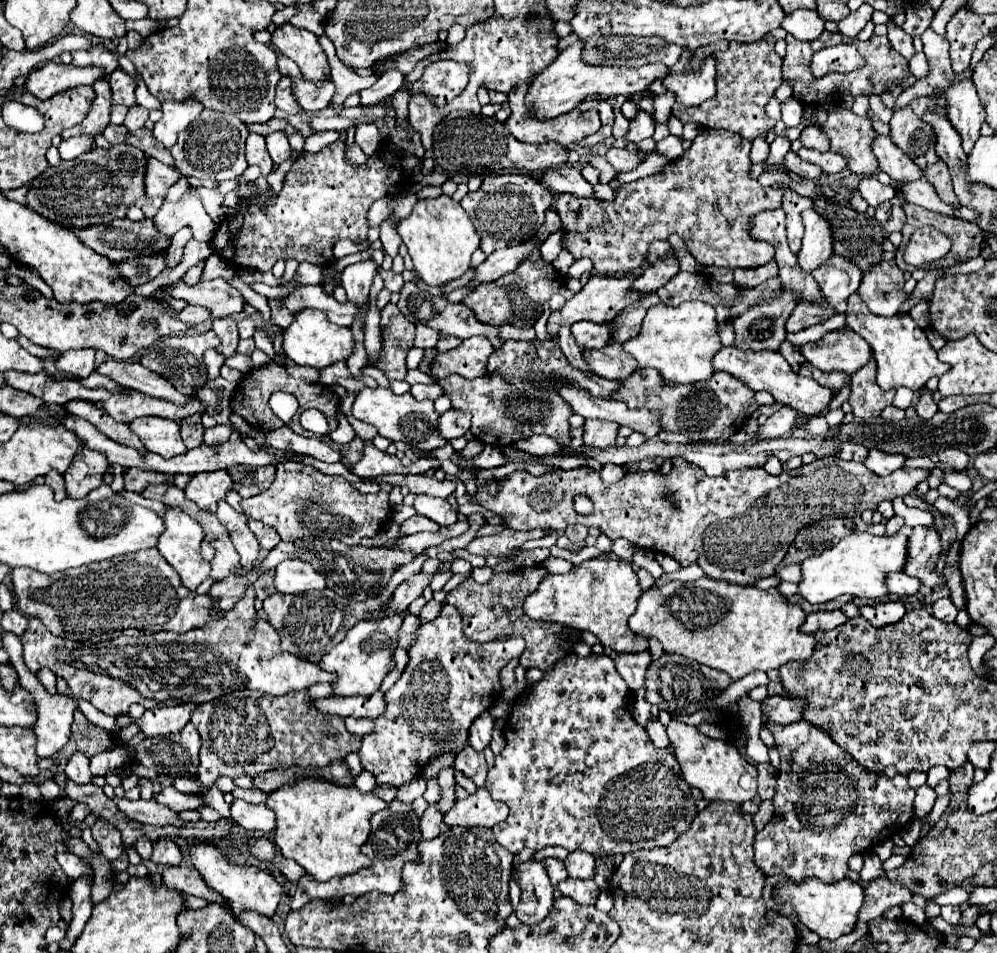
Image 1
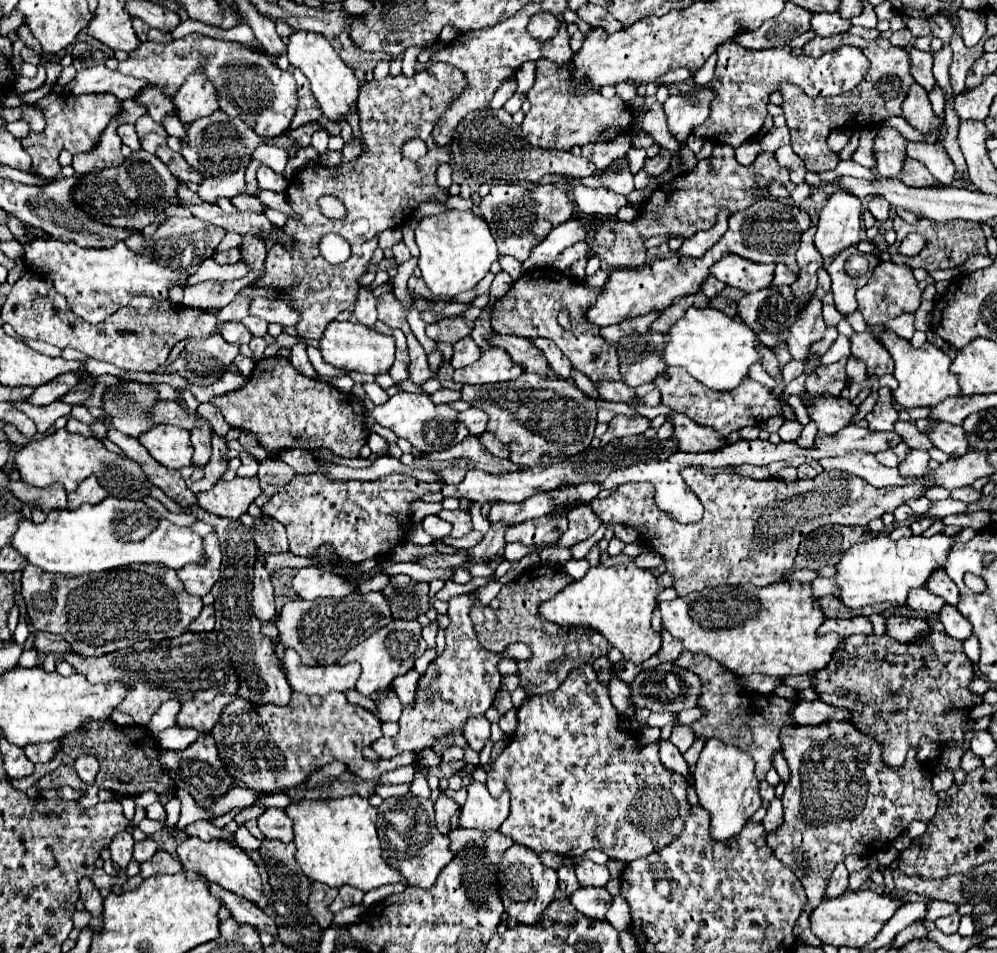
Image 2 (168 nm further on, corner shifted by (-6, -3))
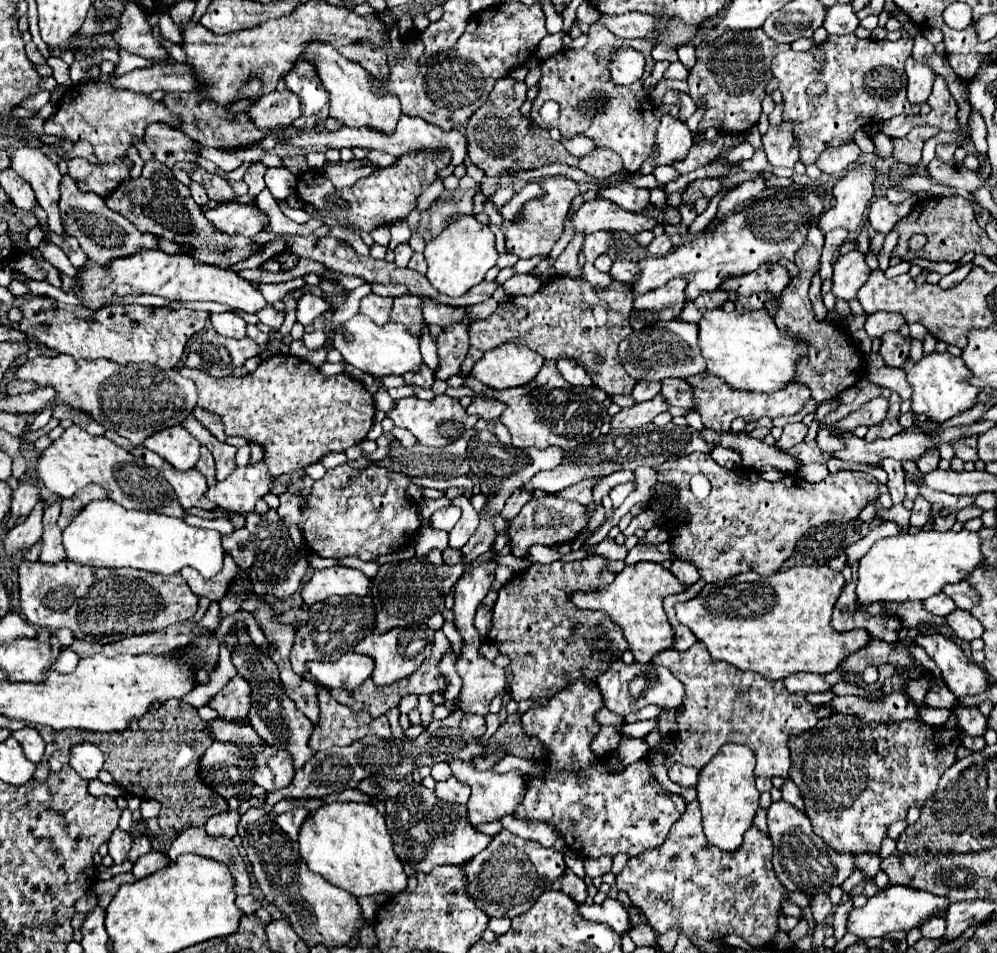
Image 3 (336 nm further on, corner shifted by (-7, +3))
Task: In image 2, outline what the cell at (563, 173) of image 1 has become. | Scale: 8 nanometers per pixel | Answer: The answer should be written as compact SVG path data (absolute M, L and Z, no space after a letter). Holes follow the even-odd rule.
M582 184L572 188L572 198L582 212L594 214L594 216L616 216L618 210L628 204L626 196L622 194L616 194L604 188L594 190Z

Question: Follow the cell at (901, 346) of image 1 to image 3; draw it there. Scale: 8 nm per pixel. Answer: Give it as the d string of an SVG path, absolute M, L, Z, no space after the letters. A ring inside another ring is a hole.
M933 352L929 356L923 356L919 364L913 364L911 360L907 360L903 368L907 372L909 384L913 386L911 410L915 414L925 414L927 420L931 420L935 424L943 424L949 418L971 410L977 404L977 396L981 390L967 382L967 378L971 378L971 370L963 364L961 358L955 358L949 352L945 352L945 354Z

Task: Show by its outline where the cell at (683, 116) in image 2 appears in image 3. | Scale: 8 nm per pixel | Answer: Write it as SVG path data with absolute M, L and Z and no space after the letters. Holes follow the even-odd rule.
M663 116L655 134L655 146L657 146L655 166L671 166L675 162L681 162L683 156L687 156L689 148L693 146L687 124Z

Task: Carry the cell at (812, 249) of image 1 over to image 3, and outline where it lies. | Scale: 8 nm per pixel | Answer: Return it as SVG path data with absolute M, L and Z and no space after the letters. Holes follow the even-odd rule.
M853 164L845 176L837 180L833 186L835 206L821 214L819 228L823 232L829 232L833 228L847 228L849 232L857 232L865 210L875 194L875 166L865 164Z

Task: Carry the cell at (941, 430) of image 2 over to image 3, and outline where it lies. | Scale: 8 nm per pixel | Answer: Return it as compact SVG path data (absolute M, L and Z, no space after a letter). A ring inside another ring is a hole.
M969 436L969 438L961 438L953 444L957 458L961 458L963 462L977 462L977 436Z

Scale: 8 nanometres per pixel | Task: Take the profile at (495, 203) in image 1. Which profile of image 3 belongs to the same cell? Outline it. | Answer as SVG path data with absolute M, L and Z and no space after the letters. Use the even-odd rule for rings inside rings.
M553 178L543 180L541 188L543 188L543 196L533 198L523 206L523 210L521 210L523 218L507 224L505 248L507 248L507 252L517 254L519 258L547 256L551 252L551 248L555 246L555 242L559 240L559 236L563 232L563 220L567 216L571 200L579 194L577 182L573 182L569 178L565 178L565 184L561 184L561 180L553 180Z

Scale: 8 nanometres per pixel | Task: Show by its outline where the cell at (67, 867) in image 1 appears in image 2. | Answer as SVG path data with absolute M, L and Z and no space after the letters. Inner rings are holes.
M82 878L78 882L78 888L80 888L80 896L84 900L86 910L92 914L90 928L100 930L102 928L102 896L100 896L96 884L90 878Z

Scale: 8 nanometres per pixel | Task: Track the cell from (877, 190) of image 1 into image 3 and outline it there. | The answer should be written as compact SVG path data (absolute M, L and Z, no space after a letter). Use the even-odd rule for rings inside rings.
M877 196L869 208L869 226L875 230L875 232L883 232L883 234L889 234L893 230L893 226L905 218L913 208L913 200L905 200L901 206L893 206L889 204L887 198L883 196Z

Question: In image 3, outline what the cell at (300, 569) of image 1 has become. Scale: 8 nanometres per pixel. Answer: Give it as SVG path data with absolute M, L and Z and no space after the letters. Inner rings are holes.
M341 566L323 568L323 570L315 570L311 580L305 582L301 596L307 606L315 602L323 602L335 594L365 596L369 592L369 582L371 578L355 568L341 568Z

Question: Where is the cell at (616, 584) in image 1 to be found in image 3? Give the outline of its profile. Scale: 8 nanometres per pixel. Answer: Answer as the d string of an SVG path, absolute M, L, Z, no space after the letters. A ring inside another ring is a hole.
M639 562L635 566L625 566L619 574L615 574L615 582L611 586L593 592L575 592L571 600L577 608L607 612L611 620L623 630L629 642L629 650L635 656L635 662L647 664L655 654L673 646L675 634L667 620L663 598L683 590L687 590L687 586L679 582L663 564Z

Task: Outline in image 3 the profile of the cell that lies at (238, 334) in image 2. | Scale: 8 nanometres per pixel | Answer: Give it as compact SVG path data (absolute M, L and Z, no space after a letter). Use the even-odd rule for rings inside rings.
M223 312L223 314L211 314L211 324L217 334L229 336L229 338L243 338L245 336L245 320L239 318L233 312Z

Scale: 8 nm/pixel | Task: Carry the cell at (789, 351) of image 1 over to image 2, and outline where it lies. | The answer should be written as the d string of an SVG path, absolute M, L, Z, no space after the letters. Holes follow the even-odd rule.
M814 298L790 328L786 344L792 360L804 360L810 354L812 344L824 338L824 332L826 324L822 320L822 302Z

